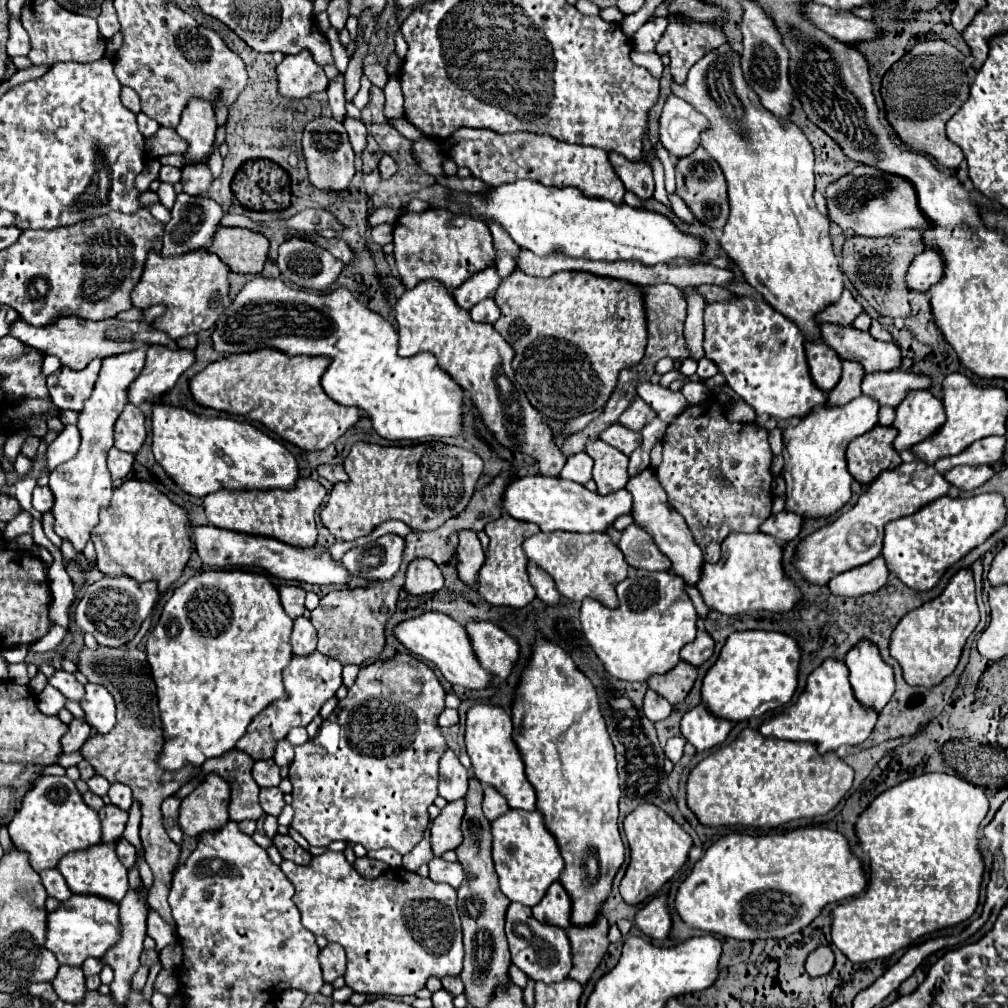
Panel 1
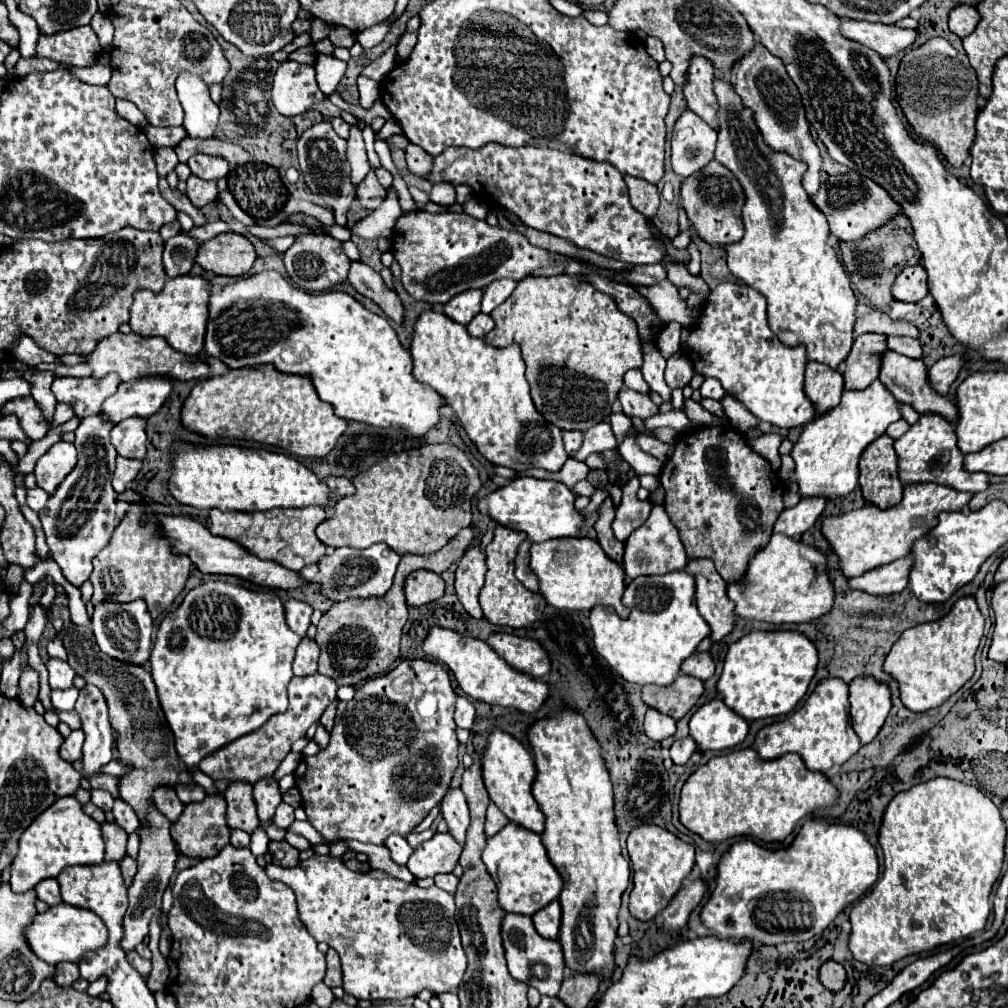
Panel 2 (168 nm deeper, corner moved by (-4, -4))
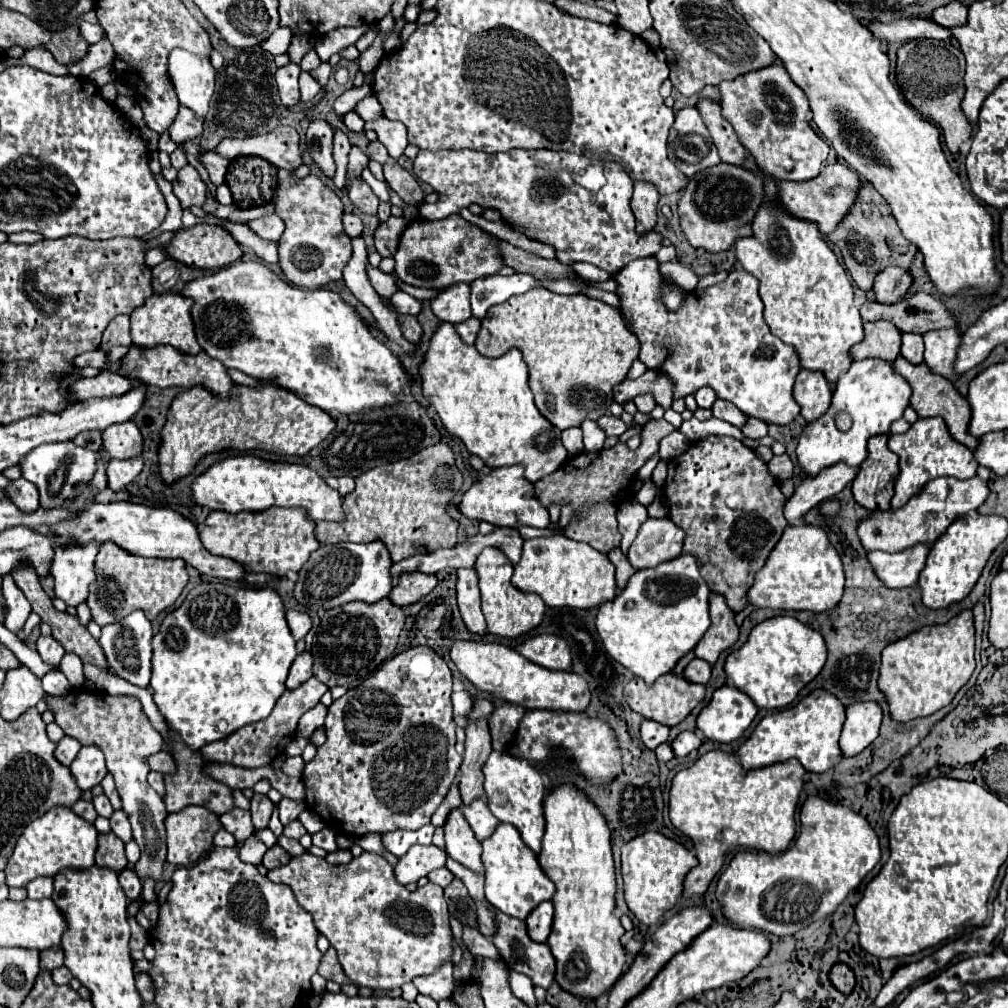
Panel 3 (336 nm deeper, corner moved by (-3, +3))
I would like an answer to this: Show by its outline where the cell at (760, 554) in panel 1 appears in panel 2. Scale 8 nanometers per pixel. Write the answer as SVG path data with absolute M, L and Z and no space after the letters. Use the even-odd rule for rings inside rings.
M772 534L770 544L760 548L750 558L744 578L728 584L726 592L728 592L728 598L734 602L734 612L738 618L766 620L772 624L810 622L810 620L826 614L828 608L832 608L832 600L834 600L834 588L826 576L826 558L816 548L796 542L784 534Z

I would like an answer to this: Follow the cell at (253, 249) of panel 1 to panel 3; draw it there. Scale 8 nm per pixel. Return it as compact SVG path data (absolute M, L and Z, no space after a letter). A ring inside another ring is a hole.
M207 223L179 229L165 245L165 253L179 263L199 269L221 269L243 255L239 243L223 227Z

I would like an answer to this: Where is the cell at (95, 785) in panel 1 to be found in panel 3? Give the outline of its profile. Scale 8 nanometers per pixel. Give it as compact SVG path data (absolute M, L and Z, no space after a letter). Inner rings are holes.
M99 795L99 797L93 797L93 805L95 805L95 811L101 815L101 817L111 817L113 813L113 807L109 803L109 799L105 795Z

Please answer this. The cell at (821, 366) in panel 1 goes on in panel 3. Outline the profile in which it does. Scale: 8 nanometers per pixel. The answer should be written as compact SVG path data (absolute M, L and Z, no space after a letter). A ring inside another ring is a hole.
M801 369L793 387L793 399L801 407L801 417L811 423L829 409L831 387L823 373Z

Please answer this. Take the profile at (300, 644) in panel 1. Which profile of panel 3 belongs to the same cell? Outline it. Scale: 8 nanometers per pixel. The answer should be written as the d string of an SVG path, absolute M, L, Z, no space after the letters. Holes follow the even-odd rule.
M305 651L305 653L297 655L297 659L295 659L293 665L291 665L289 677L287 677L287 689L297 689L297 687L303 685L307 679L311 679L311 677L313 677L311 665L313 665L311 653Z

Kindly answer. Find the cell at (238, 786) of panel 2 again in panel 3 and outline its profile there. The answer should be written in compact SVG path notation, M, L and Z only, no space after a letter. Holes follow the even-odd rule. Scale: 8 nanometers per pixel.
M237 807L233 811L221 815L219 821L221 821L223 829L227 829L235 837L237 843L249 839L253 835L253 831L255 831L253 823L251 823L251 813L249 811L241 811Z

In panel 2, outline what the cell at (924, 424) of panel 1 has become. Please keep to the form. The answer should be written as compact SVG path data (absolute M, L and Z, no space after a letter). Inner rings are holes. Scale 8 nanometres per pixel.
M920 414L920 420L910 426L910 430L894 442L894 450L898 454L898 476L902 484L912 482L936 482L964 492L984 492L988 488L988 474L984 472L966 472L962 468L964 456L956 446L954 424L944 420L940 414Z

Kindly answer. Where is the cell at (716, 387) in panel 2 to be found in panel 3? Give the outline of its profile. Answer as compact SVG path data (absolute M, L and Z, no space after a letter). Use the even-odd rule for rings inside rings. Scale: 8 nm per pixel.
M703 387L703 389L699 389L699 391L695 393L695 401L697 401L697 405L699 405L701 409L711 409L711 405L715 403L715 399L717 399L717 395L715 395L715 391L711 391L709 387Z

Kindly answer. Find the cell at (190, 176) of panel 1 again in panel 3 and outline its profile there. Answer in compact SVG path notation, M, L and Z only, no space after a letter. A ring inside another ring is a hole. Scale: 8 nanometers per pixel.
M185 165L177 179L173 181L173 193L175 197L181 201L183 209L189 209L193 205L203 205L205 203L205 195L207 195L207 185L201 181L199 173L195 167Z

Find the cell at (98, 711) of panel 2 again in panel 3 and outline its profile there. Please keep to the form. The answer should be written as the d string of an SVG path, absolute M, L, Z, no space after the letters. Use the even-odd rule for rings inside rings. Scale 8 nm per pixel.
M95 745L81 747L79 755L75 757L75 761L71 763L69 769L71 769L71 775L81 791L91 791L107 775L105 757Z

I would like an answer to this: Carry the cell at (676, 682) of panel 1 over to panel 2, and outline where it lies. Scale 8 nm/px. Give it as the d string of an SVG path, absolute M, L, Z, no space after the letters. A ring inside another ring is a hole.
M680 674L672 684L668 686L644 686L642 688L642 700L650 706L656 708L674 720L680 720L686 716L698 702L698 698L704 692L704 682L696 680L694 676Z

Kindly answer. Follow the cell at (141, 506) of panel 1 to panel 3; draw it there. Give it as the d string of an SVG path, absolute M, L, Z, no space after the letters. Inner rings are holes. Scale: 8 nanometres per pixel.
M103 543L99 547L95 559L95 573L97 581L89 587L87 605L91 609L91 617L97 625L113 623L115 619L123 619L127 613L141 609L149 621L153 621L161 611L169 609L177 597L181 595L183 587L187 585L187 571L181 559L145 559L135 557L115 543Z

